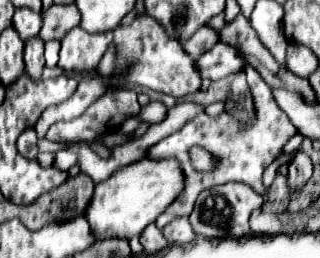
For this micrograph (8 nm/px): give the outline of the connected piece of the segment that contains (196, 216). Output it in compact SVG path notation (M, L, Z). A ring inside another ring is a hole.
M224 184L224 186L214 186L210 190L204 190L194 206L194 212L190 214L190 224L194 228L196 234L206 236L206 238L224 238L224 236L232 236L232 238L242 238L248 236L248 218L252 214L252 210L260 208L264 202L264 198L254 192L252 188L248 188L246 184Z

